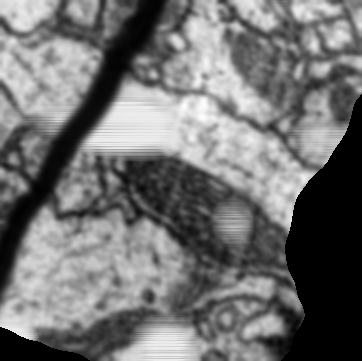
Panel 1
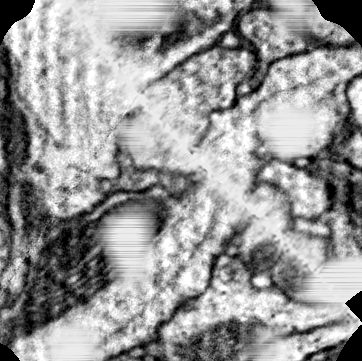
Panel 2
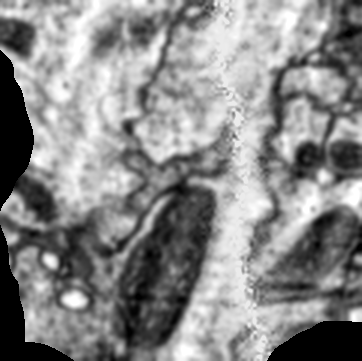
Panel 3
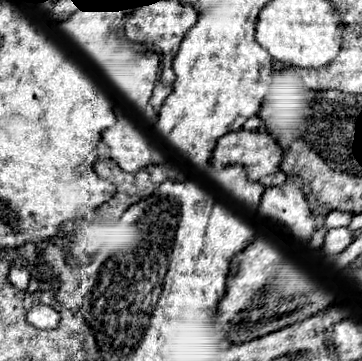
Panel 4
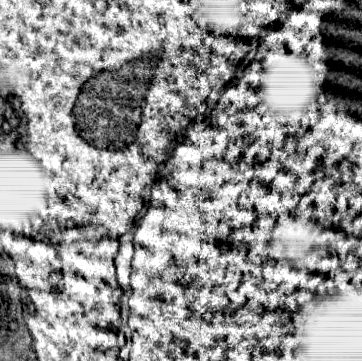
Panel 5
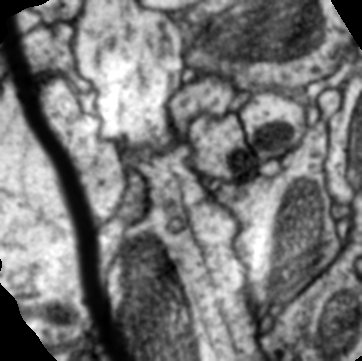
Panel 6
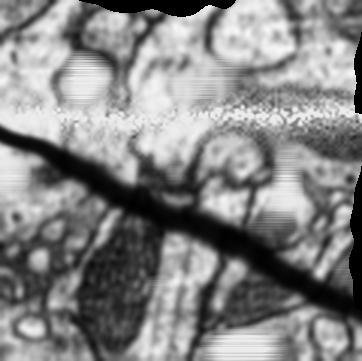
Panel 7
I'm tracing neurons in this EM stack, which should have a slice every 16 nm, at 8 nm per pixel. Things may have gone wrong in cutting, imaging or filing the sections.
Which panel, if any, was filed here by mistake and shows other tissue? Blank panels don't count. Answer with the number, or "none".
5

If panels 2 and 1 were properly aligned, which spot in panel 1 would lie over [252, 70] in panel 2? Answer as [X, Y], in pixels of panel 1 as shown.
[37, 131]

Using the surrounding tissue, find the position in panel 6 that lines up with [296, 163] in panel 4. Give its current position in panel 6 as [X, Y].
[248, 77]

